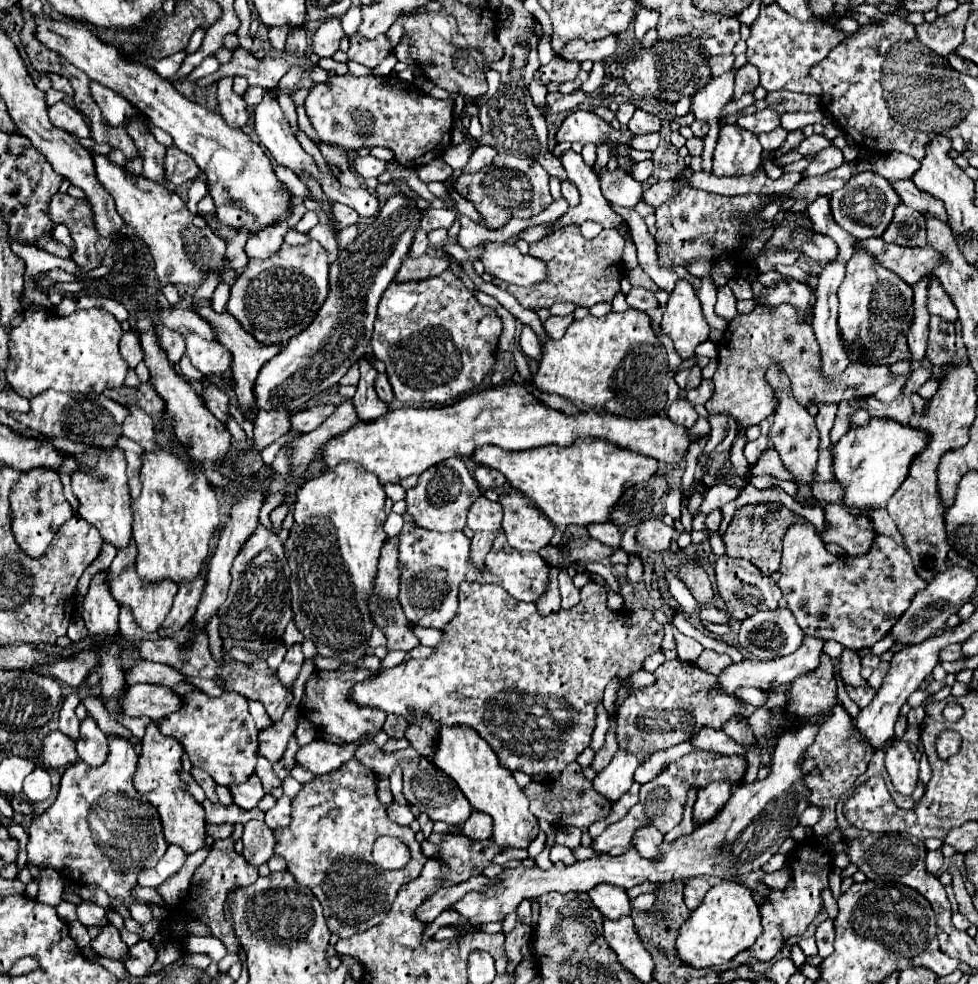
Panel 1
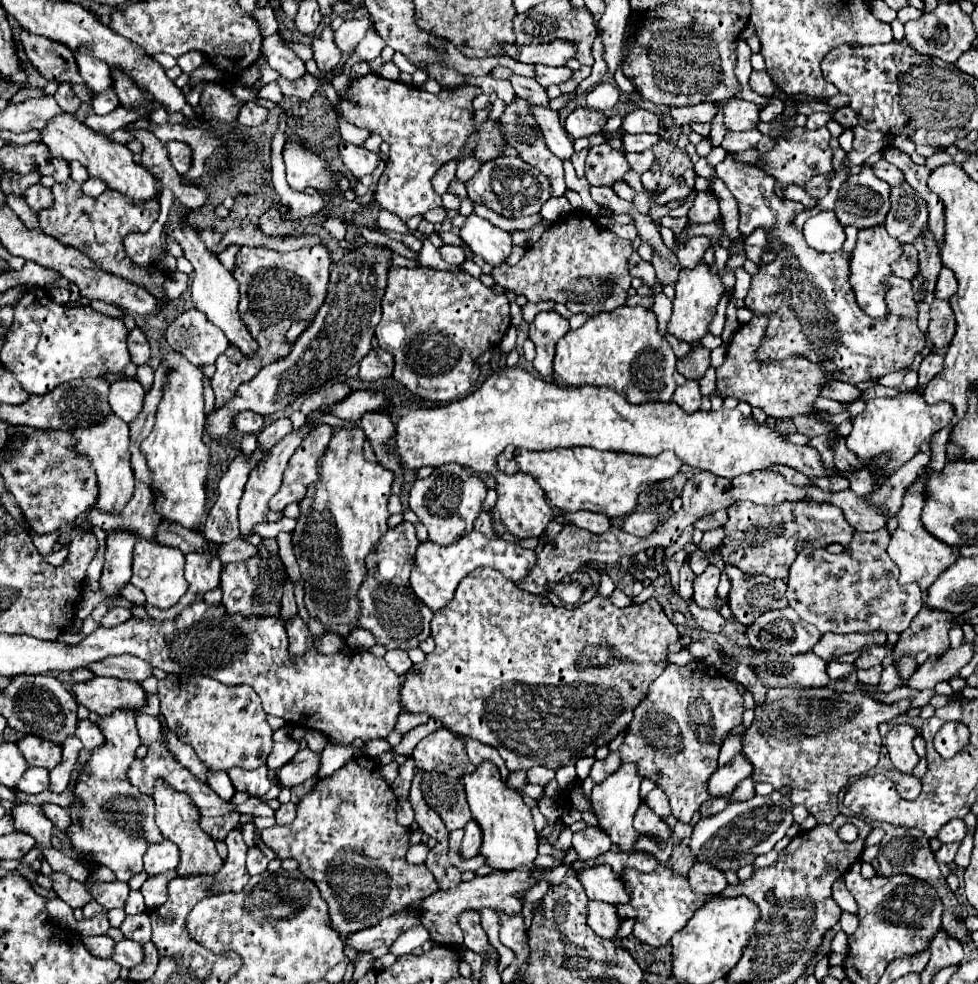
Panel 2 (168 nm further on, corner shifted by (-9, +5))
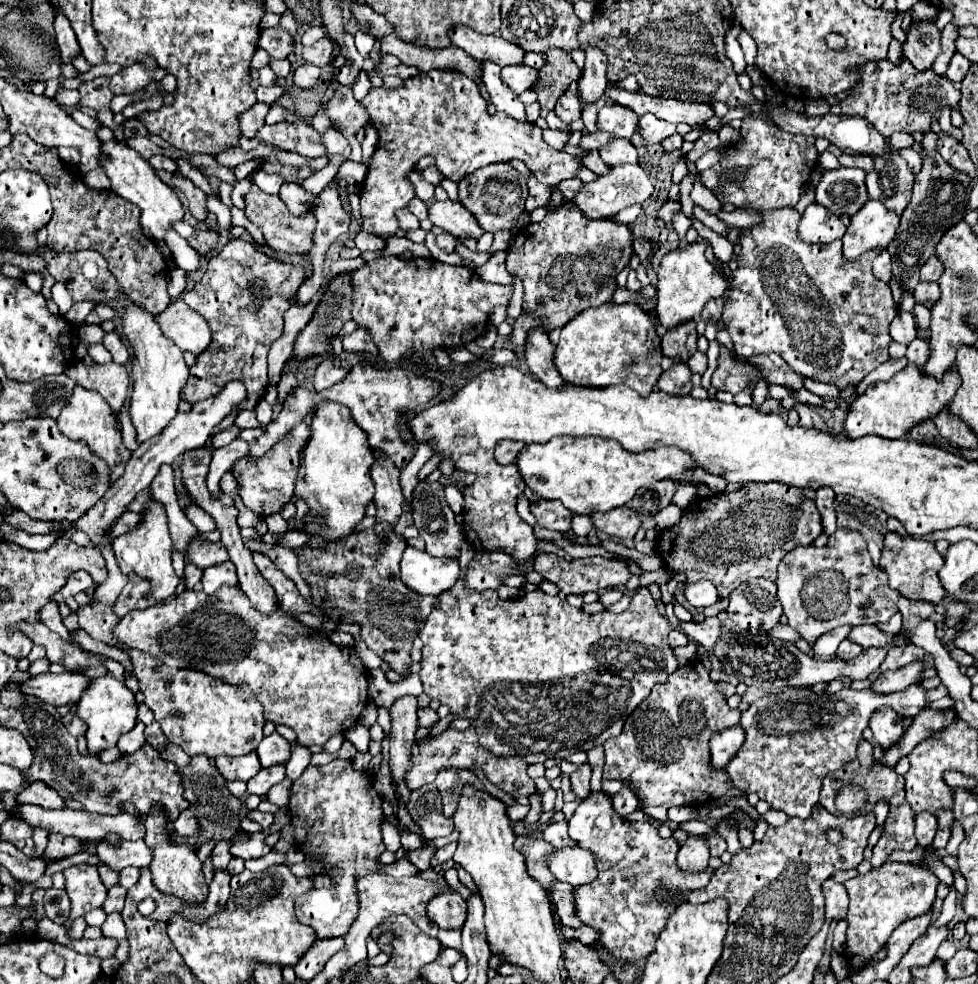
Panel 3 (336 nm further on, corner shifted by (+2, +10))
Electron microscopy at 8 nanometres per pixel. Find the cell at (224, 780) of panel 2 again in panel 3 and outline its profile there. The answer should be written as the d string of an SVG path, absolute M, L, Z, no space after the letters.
M168 743L168 747L162 753L162 757L168 759L168 761L172 761L172 763L176 763L178 767L186 767L186 763L190 763L190 757L184 753L184 749L180 749L180 747L172 745L172 743Z

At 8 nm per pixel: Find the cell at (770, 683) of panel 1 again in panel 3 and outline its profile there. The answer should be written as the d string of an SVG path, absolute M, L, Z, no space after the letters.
M860 625L860 627L852 627L846 639L848 639L848 641L854 641L854 643L860 643L864 649L868 649L868 647L894 645L892 635L884 635L876 625Z

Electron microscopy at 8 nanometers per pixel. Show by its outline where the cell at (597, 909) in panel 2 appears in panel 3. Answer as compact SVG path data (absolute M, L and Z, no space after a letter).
M556 881L556 885L552 887L550 901L552 901L554 909L558 909L558 915L560 915L560 919L562 919L562 925L566 925L566 927L574 927L574 929L584 925L584 923L580 921L578 913L576 913L574 887L572 887L572 885Z

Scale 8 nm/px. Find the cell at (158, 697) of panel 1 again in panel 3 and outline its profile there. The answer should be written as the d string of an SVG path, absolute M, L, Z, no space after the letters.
M44 673L38 677L32 677L30 681L24 681L24 693L32 693L36 697L40 697L42 701L48 701L50 705L56 707L72 707L80 701L80 697L84 695L84 691L90 685L90 677L86 677L84 673Z

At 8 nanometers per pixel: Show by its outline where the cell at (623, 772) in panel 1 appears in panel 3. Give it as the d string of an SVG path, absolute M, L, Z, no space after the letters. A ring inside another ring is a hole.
M602 791L590 793L580 801L568 827L572 839L576 839L582 849L590 849L596 855L598 867L596 881L584 885L584 889L576 889L576 909L580 909L580 917L584 917L586 925L600 929L598 943L622 961L648 957L660 931L666 927L676 907L684 903L680 897L704 887L714 873L710 869L698 875L680 873L676 865L678 843L672 837L662 839L658 829L648 822L632 822L620 817L612 807L610 796ZM656 889L674 895L674 901L660 903Z

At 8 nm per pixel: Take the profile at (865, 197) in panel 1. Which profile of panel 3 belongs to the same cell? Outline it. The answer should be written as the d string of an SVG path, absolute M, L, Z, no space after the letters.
M834 169L824 171L820 183L816 185L816 203L832 211L834 215L852 217L868 201L868 191L864 183L866 173L862 169Z

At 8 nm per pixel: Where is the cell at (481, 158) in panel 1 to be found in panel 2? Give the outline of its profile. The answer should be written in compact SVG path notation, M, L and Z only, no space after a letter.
M465 158L465 160L461 160L461 162L457 164L455 178L457 178L459 182L467 182L479 168L481 168L481 164L479 164L475 158Z

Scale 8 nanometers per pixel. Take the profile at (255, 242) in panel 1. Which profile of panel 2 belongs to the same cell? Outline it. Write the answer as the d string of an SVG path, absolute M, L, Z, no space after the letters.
M277 130L272 139L271 172L273 172L273 186L275 192L281 198L281 212L289 218L307 218L315 216L323 206L323 194L299 194L289 188L286 181L286 170L283 161L283 148L285 144L285 133Z

